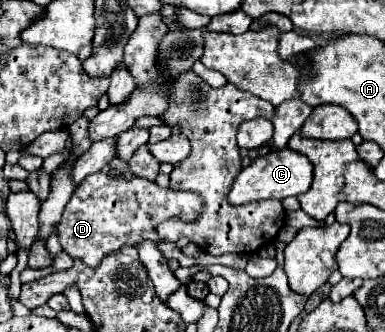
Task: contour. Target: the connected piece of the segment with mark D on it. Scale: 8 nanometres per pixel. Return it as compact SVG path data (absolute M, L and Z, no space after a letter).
M121 159L111 161L101 171L87 175L87 179L75 189L71 195L61 223L57 227L59 243L61 247L73 257L81 259L89 267L97 267L99 261L111 253L117 251L123 245L137 245L143 239L157 241L161 253L167 259L177 259L183 267L191 265L221 264L237 270L245 270L248 256L245 254L225 254L213 256L203 252L198 257L185 257L175 243L165 243L157 237L155 227L169 219L169 217L181 217L183 221L191 221L201 213L201 199L195 193L187 191L173 191L173 189L161 189L153 181L135 177L127 163Z

